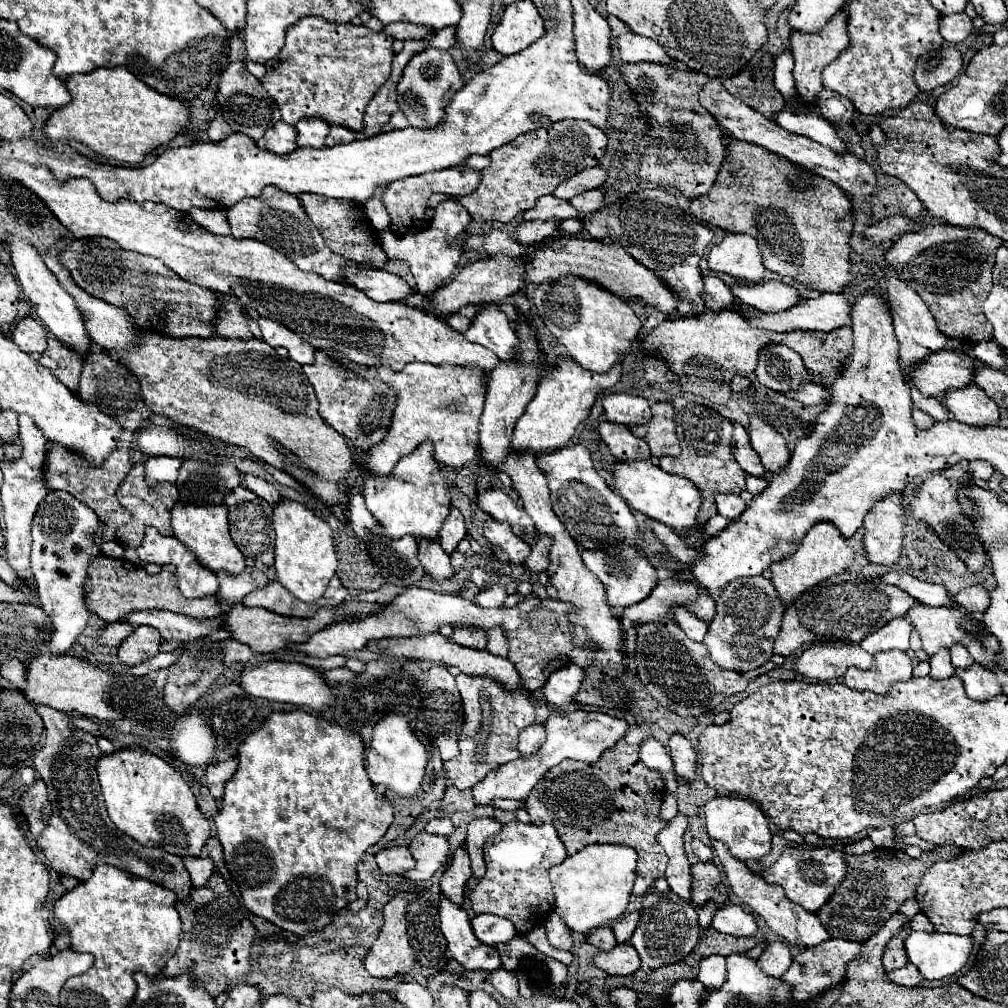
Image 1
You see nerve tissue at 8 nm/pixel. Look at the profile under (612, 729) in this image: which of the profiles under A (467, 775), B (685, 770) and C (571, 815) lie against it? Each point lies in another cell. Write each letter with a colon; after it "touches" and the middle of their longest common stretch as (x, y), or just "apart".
A: touches (494, 769)
B: apart
C: touches (577, 759)

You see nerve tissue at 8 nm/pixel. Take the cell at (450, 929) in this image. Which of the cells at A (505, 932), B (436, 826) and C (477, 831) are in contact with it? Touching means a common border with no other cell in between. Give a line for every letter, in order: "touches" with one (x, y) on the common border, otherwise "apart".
A: touches (478, 938)
B: apart
C: apart

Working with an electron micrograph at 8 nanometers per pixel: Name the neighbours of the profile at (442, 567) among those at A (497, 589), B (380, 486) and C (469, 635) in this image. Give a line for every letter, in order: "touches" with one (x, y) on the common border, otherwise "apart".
A: apart
B: touches (428, 539)
C: apart

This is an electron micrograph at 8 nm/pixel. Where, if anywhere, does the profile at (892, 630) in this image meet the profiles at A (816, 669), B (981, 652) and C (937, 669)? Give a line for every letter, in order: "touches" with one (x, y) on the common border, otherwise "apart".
A: touches (865, 649)
B: touches (910, 622)
C: apart

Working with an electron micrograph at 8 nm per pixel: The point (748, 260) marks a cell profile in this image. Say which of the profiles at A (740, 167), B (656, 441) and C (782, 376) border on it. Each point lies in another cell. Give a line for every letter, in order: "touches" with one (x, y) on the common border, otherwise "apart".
A: touches (757, 244)
B: apart
C: apart

